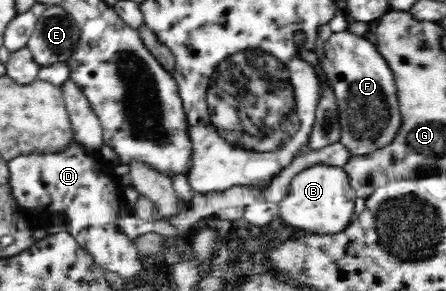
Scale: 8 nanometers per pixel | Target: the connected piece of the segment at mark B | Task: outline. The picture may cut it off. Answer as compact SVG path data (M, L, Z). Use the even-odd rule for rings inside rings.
M315 165L293 177L289 194L278 205L285 225L305 230L311 235L337 235L356 218L357 197L343 167Z

